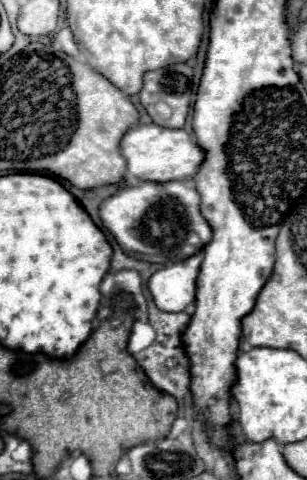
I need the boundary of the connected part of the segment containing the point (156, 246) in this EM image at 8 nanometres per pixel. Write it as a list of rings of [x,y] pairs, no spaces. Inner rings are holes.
[[[174,180],[164,184],[140,182],[138,186],[122,186],[100,204],[100,220],[126,254],[146,262],[166,264],[180,256],[192,256],[212,238],[212,230],[200,214],[200,196],[190,180]],[[140,226],[142,230],[154,230],[154,240],[146,240]]]

